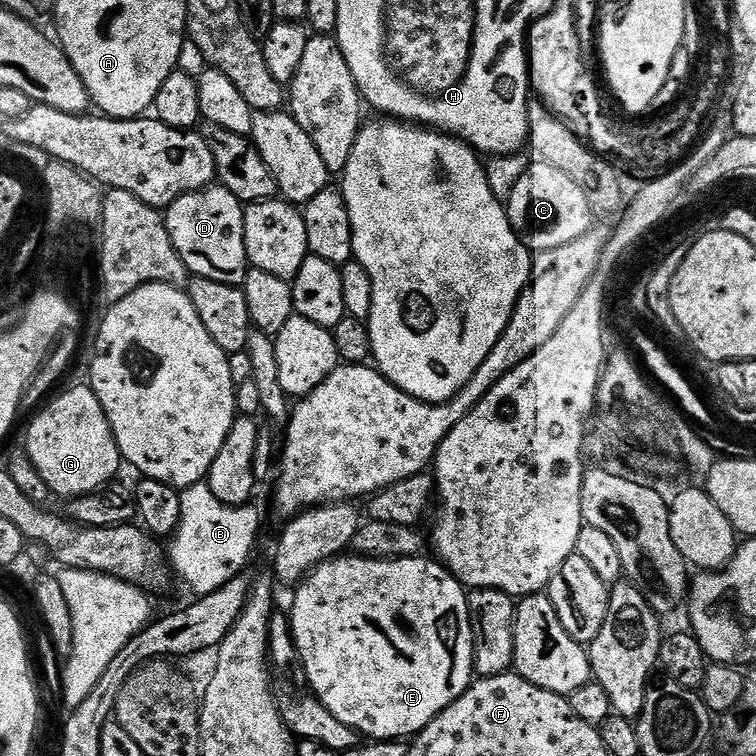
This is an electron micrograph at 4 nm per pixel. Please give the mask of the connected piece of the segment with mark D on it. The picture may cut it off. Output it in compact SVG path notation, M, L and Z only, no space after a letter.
M209 186L200 192L180 196L166 209L170 242L193 277L229 285L243 285L250 269L246 252L245 205L223 186Z

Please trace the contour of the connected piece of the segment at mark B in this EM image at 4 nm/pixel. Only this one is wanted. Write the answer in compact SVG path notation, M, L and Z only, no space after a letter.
M206 482L183 489L180 498L180 524L170 540L170 568L184 579L193 597L209 596L245 571L260 532L260 512L253 506L232 508L218 502Z

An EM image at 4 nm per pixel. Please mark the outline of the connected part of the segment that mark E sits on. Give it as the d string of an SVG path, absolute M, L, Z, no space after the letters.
M341 554L333 556L325 564L320 564L314 571L309 572L295 589L297 592L296 597L292 600L290 621L293 641L301 662L304 664L307 687L313 688L315 698L338 722L352 728L361 737L369 736L367 739L372 742L400 742L405 738L415 737L416 733L421 732L438 713L446 710L446 706L455 702L474 679L472 671L474 650L472 649L472 631L468 617L468 592L443 564L432 558L424 559L423 555L419 555L405 560L373 560L370 556Z

